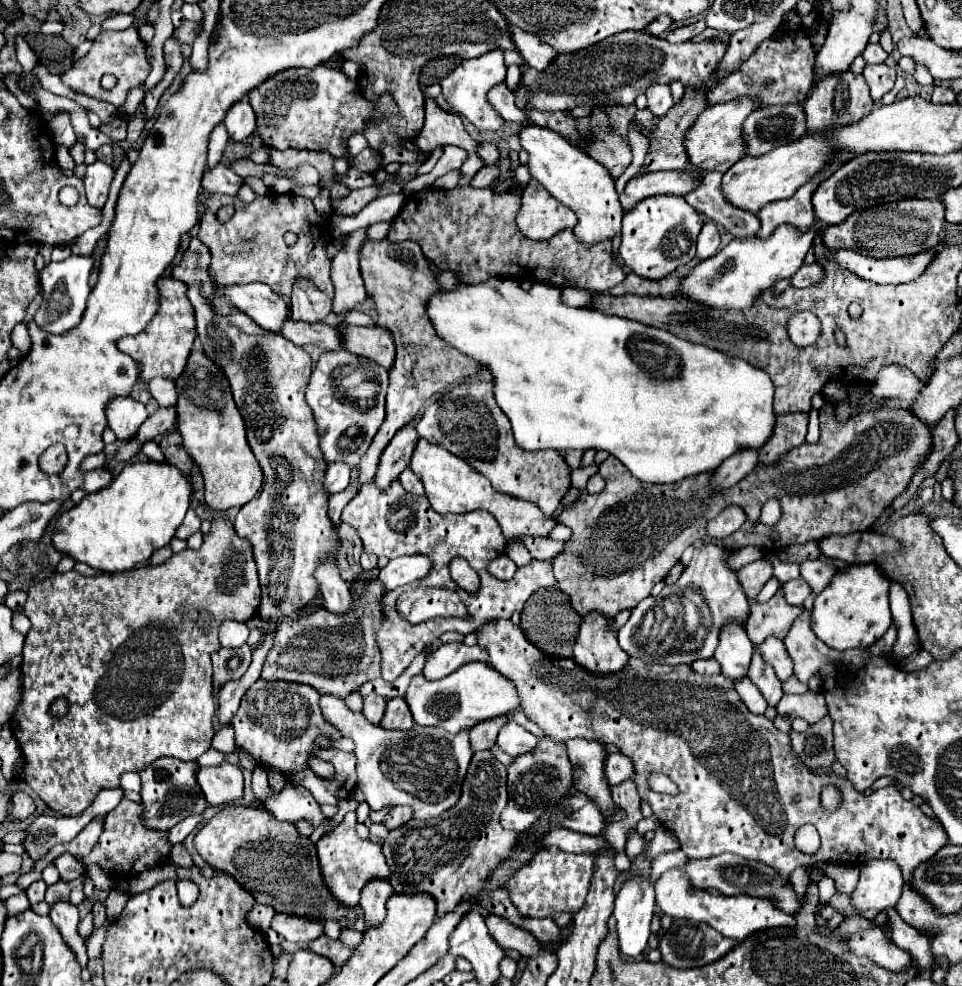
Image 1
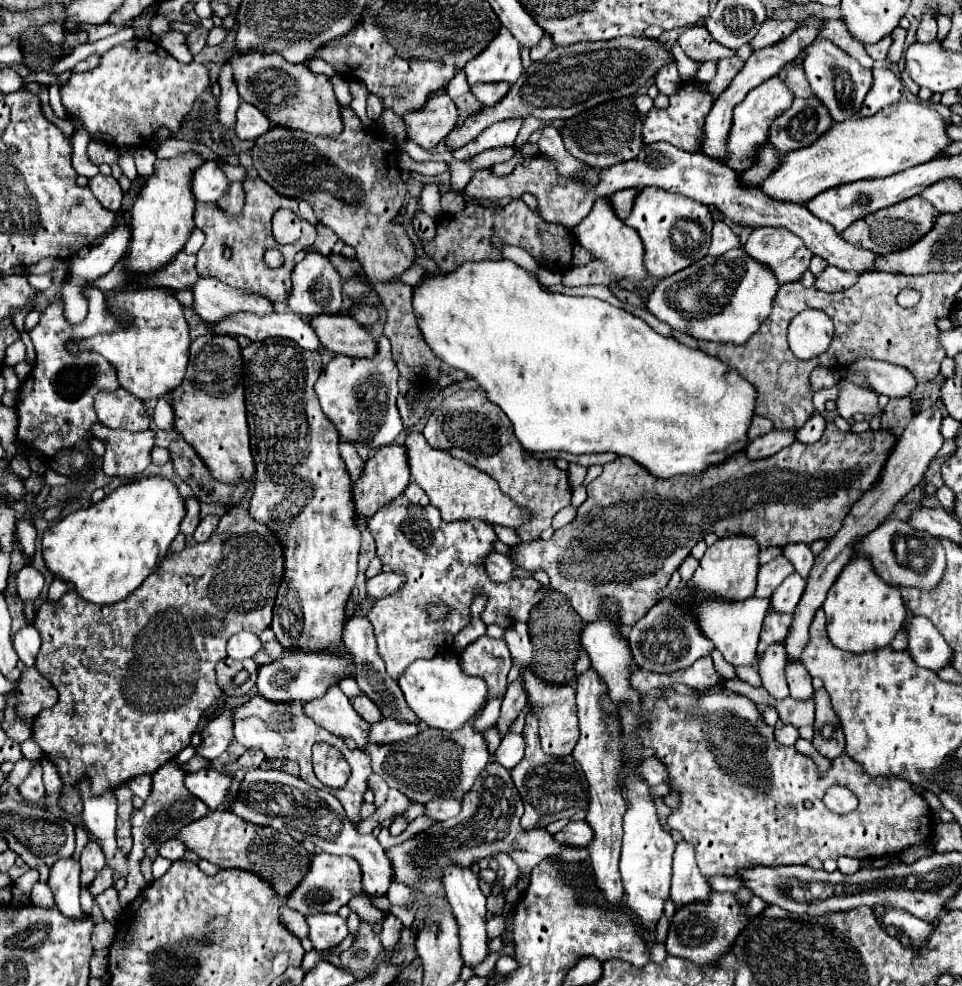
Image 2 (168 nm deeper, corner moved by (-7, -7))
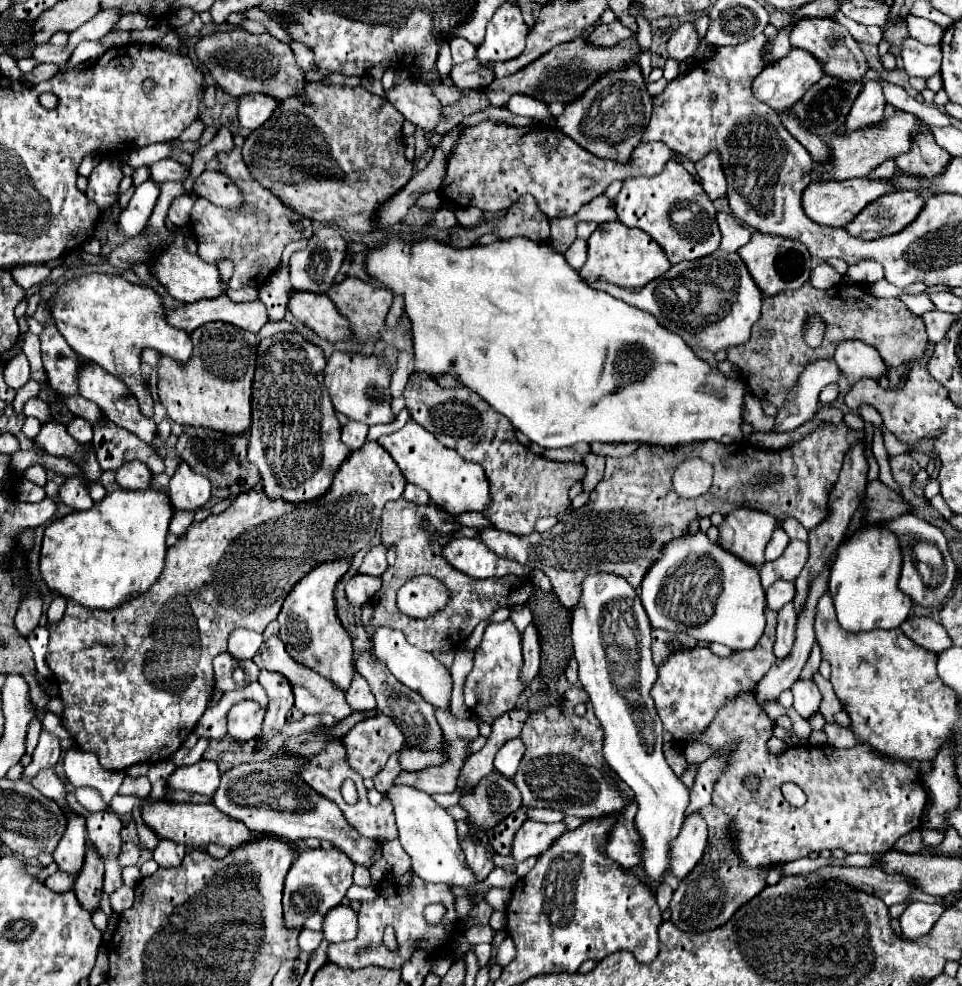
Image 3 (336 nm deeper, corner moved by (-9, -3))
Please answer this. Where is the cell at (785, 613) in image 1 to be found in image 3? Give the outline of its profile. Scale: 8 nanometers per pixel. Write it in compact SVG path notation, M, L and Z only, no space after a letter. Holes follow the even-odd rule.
M767 608L765 618L765 632L757 646L751 650L733 652L733 656L721 658L709 648L693 648L689 652L673 652L673 656L669 656L669 660L659 666L659 680L653 686L651 698L665 730L669 730L675 740L683 740L687 736L699 738L719 708L737 698L741 692L751 692L761 676L765 676L765 672L777 662L773 656L777 612Z

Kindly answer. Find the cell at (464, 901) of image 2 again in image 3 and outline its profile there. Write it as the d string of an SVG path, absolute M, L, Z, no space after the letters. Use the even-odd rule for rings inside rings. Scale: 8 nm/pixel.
M391 784L391 788L385 792L385 798L393 804L399 842L411 856L411 868L419 878L423 878L425 882L445 882L463 888L471 888L479 882L467 868L465 854L457 842L455 820L447 814L445 808L441 808L429 794L411 786Z

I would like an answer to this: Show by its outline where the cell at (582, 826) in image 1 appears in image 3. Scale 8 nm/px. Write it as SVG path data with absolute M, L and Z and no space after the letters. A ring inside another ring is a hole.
M525 820L523 826L515 834L511 854L515 856L517 862L529 856L541 856L541 852L545 852L565 830L567 828L561 822L543 824L535 820Z

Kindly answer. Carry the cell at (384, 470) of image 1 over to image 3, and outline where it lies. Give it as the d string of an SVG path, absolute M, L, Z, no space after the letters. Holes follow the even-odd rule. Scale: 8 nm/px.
M365 442L357 452L351 452L349 458L345 460L345 464L337 470L337 476L333 478L333 484L329 488L329 492L325 496L321 496L321 500L311 500L311 502L287 502L287 500L271 500L269 496L265 496L265 492L243 492L241 496L237 496L231 506L217 514L217 516L209 516L203 522L191 522L191 526L185 530L183 536L179 536L177 544L167 548L167 556L165 556L165 568L161 572L161 576L157 578L157 582L153 584L153 588L149 588L149 592L125 602L119 608L113 608L109 612L101 612L101 610L89 610L89 608L81 608L81 604L73 604L73 600L67 600L67 610L65 616L59 624L49 624L49 654L47 654L47 664L53 670L53 674L57 674L57 682L59 682L59 696L65 702L65 710L63 710L63 722L65 726L73 732L75 742L79 748L87 750L87 752L95 752L99 758L99 764L107 770L127 770L133 764L139 762L157 762L157 760L165 760L167 756L171 756L173 752L177 752L181 748L181 744L187 740L187 736L191 734L193 726L197 724L197 720L201 718L201 714L207 708L207 702L213 694L213 658L221 652L227 650L227 638L235 628L247 628L247 630L255 630L255 632L263 632L265 626L277 618L281 604L285 600L285 596L293 590L293 584L297 584L297 580L301 580L303 576L307 576L317 564L329 562L329 560L337 560L337 558L353 558L355 552L359 552L361 548L369 546L371 538L377 532L379 520L381 520L381 512L385 508L387 502L401 498L403 488L405 488L405 478L401 474L401 470L397 468L395 460L377 444L377 442Z

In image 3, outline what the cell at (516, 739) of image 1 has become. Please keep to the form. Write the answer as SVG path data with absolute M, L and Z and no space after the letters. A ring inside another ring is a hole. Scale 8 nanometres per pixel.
M521 738L517 740L509 740L495 756L495 770L507 778L511 778L515 772L517 772L517 766L523 758L523 752L525 752L525 746L521 742Z

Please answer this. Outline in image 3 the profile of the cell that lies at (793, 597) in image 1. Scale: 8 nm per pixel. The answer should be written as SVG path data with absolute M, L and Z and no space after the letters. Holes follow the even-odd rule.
M779 580L767 588L767 608L771 610L781 610L787 602L795 598L795 584Z

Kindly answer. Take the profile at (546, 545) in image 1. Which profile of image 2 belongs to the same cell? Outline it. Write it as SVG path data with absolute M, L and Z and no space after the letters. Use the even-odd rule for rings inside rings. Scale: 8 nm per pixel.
M495 526L495 532L497 532L497 538L499 538L503 544L511 546L511 548L515 548L515 546L521 544L521 542L519 542L519 536L515 534L515 530L509 530L509 528L503 528L503 526Z

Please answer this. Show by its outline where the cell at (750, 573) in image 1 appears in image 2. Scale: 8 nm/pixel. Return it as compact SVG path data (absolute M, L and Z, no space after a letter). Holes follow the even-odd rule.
M777 556L769 564L761 566L759 576L757 576L757 592L755 592L755 596L757 598L771 598L775 588L793 572L795 572L795 568L785 556Z

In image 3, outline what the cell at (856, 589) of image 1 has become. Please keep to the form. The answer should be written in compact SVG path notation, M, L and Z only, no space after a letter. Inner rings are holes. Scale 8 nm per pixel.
M867 524L861 530L857 530L855 534L851 534L851 538L847 538L841 548L837 550L837 556L831 564L831 576L829 576L829 594L835 602L835 610L837 610L837 620L839 624L849 630L849 632L869 632L875 628L883 628L883 630L891 630L901 626L901 622L907 620L913 602L909 600L909 596L905 596L899 588L897 588L897 580L901 574L901 546L897 536L883 524Z

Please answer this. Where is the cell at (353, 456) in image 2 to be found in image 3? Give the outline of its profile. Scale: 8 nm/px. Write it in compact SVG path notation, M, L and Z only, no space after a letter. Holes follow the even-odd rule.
M349 420L349 422L341 428L341 440L343 440L351 450L357 450L357 448L361 448L361 446L365 444L367 430L369 430L367 424L357 424L355 420Z

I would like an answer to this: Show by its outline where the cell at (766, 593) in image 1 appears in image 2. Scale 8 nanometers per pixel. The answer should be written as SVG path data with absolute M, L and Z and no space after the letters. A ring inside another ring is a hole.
M747 598L743 602L723 602L723 600L715 600L715 602L703 602L697 610L697 622L699 628L703 628L705 636L709 636L713 640L713 644L717 646L717 650L723 654L723 658L739 668L739 666L753 666L757 662L757 642L759 642L759 632L761 632L761 624L763 618L769 610L771 602L769 600L761 600L761 598Z

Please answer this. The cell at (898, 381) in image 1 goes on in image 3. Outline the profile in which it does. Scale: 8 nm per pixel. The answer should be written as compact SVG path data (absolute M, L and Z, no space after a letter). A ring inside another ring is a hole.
M843 340L837 346L835 362L847 374L851 384L859 382L861 378L879 378L887 374L887 366L881 362L879 352L859 340Z

